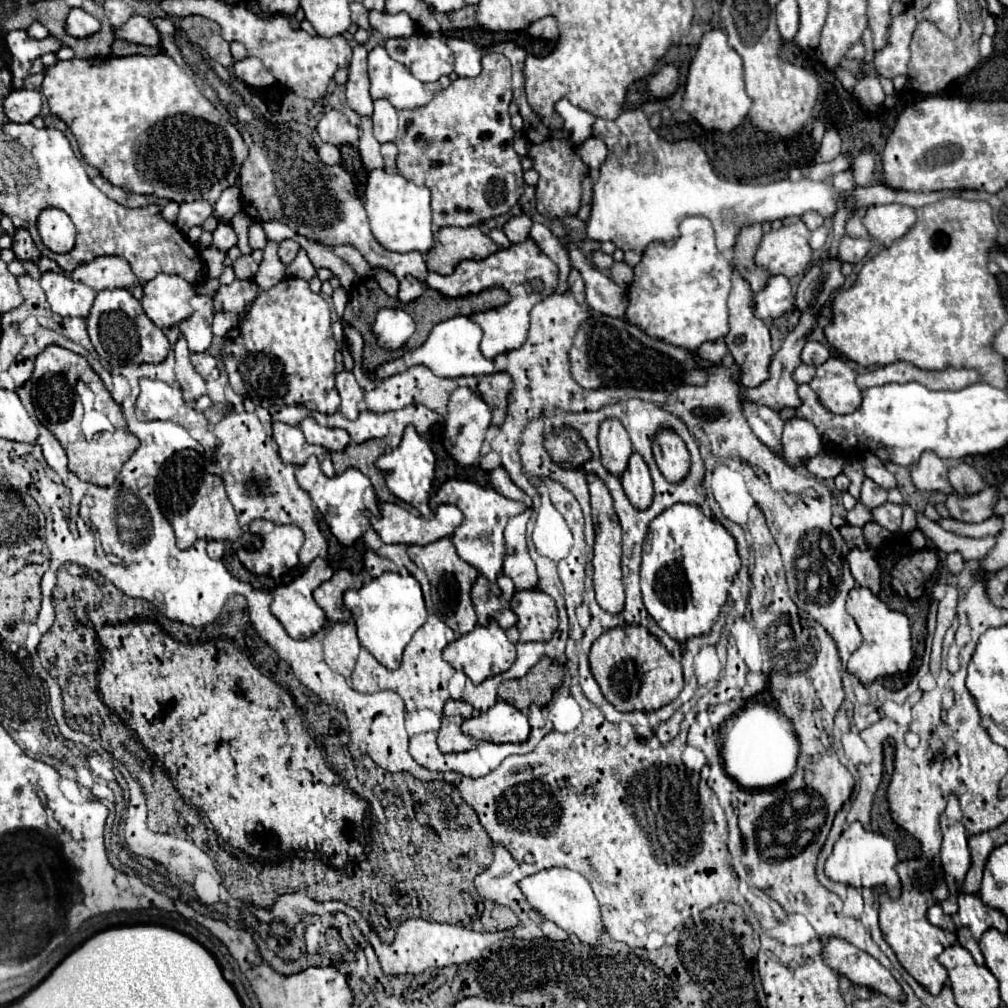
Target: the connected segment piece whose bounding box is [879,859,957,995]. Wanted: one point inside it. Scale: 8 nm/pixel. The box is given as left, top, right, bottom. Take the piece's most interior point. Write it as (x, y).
(917, 944)

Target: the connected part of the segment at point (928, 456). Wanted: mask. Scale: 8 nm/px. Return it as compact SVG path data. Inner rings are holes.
M925 451L919 463L911 471L913 483L921 491L939 491L939 493L953 493L951 483L947 479L947 465L939 459L933 451Z

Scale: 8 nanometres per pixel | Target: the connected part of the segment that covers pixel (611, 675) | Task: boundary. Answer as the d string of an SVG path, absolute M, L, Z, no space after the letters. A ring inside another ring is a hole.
M641 625L615 627L603 633L589 651L589 665L603 695L621 711L651 711L671 703L683 689L683 667Z

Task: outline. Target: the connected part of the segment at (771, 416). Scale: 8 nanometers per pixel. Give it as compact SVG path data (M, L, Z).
M741 401L743 403L743 413L745 419L749 423L749 427L753 429L753 433L775 453L783 451L781 445L781 431L783 431L783 421L779 419L779 415L765 407L765 405L755 405L753 401Z

